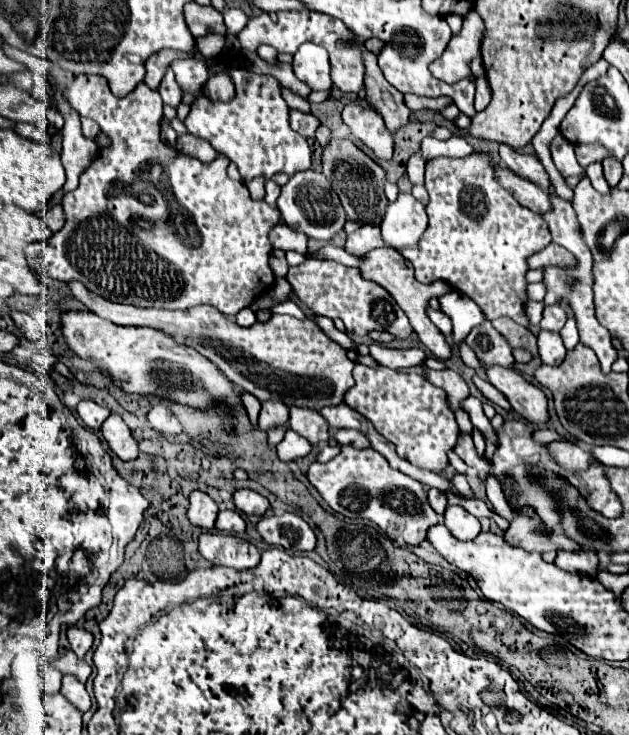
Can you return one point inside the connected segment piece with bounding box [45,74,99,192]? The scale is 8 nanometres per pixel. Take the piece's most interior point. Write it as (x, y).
(78, 152)

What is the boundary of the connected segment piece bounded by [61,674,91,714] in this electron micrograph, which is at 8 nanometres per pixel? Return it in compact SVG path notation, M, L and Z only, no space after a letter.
M69 674L63 676L61 694L63 694L73 706L77 706L77 710L79 710L81 714L85 714L85 712L91 708L91 700L89 700L89 694L87 694L85 686L83 686L77 678L73 678L73 676L69 676Z

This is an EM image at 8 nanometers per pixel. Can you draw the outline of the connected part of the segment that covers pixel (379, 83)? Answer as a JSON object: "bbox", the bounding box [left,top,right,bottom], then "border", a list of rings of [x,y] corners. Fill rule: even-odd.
{"bbox":[357,44,411,134],"border":[[[359,44],[357,50],[361,52],[365,64],[365,100],[373,110],[383,116],[389,132],[395,134],[409,122],[411,110],[407,108],[403,94],[397,92],[397,88],[391,86],[381,74],[381,68],[377,66],[377,56],[369,52],[365,44]]]}

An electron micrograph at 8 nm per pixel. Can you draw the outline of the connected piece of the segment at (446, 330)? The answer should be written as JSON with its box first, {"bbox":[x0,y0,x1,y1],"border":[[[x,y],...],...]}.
{"bbox":[429,308,451,336],"border":[[[429,308],[429,318],[433,320],[433,324],[435,324],[445,336],[451,336],[451,318],[449,318],[445,312],[441,312],[441,310],[431,310],[431,308]]]}

